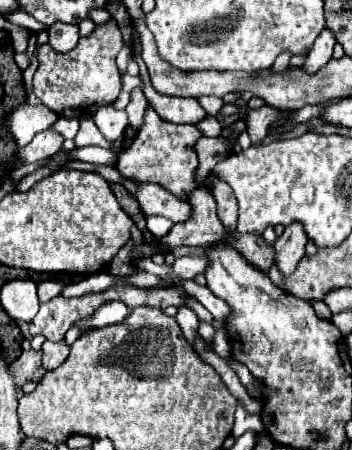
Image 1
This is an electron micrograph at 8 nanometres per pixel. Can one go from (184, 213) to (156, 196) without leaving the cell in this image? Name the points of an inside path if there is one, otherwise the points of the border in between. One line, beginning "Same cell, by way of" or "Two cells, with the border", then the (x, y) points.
Same cell, by way of (163, 211)

